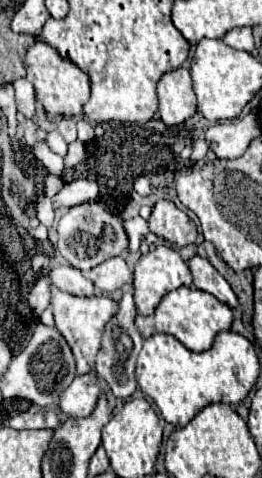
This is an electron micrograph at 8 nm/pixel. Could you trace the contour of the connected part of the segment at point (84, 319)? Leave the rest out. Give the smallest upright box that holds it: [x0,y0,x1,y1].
[52,288,118,374]

